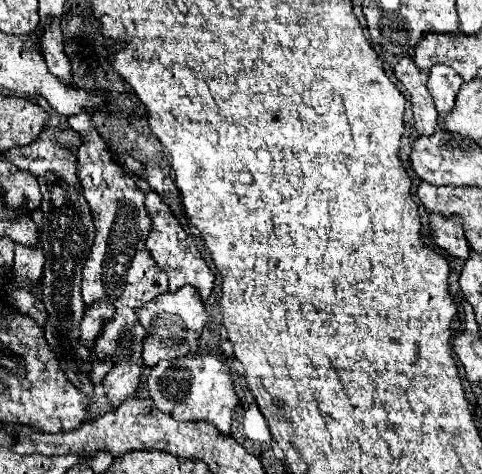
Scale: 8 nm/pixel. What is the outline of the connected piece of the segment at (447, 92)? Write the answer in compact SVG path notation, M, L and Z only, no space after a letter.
M438 64L434 68L430 68L430 78L428 78L428 90L434 98L436 110L440 116L450 114L450 110L454 108L454 100L458 90L462 88L464 80L448 66Z

